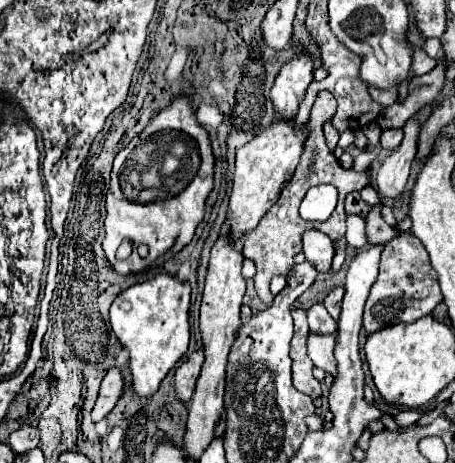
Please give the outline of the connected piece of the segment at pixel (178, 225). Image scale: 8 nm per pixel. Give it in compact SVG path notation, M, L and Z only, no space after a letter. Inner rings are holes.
M187 95L175 97L163 111L159 111L149 121L141 137L137 139L133 137L131 143L117 153L111 171L111 185L105 197L107 219L105 219L105 241L103 241L107 259L117 273L129 275L129 273L145 271L161 253L173 247L177 237L195 235L195 229L205 215L205 201L213 191L213 167L215 167L215 157L211 151L209 133L197 123L197 113ZM165 155L173 155L179 161L177 169L169 175L163 175L159 187L141 189L141 171L159 173ZM125 237L133 241L133 251L127 259L121 261L117 259L117 249ZM139 243L149 245L147 257L139 257L137 253Z

